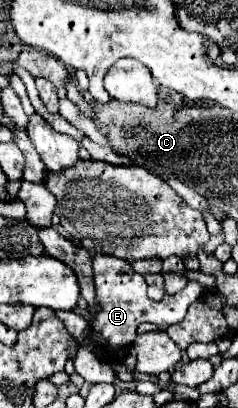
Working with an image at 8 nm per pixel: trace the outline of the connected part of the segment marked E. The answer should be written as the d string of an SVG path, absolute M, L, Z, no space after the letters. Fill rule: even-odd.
M96 255L94 257L94 285L96 285L96 307L88 307L90 317L86 319L90 329L96 331L104 341L106 349L112 355L122 353L132 345L136 337L136 329L140 323L154 323L158 329L166 329L184 319L188 307L200 297L200 283L188 281L188 285L176 295L164 295L162 301L152 301L146 295L146 281L142 275L134 273L130 263L112 255Z

